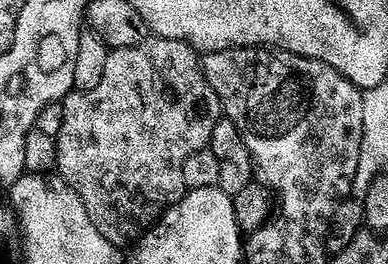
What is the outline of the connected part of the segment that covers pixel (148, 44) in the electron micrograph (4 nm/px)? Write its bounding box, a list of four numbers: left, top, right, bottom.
[53,35,223,247]

